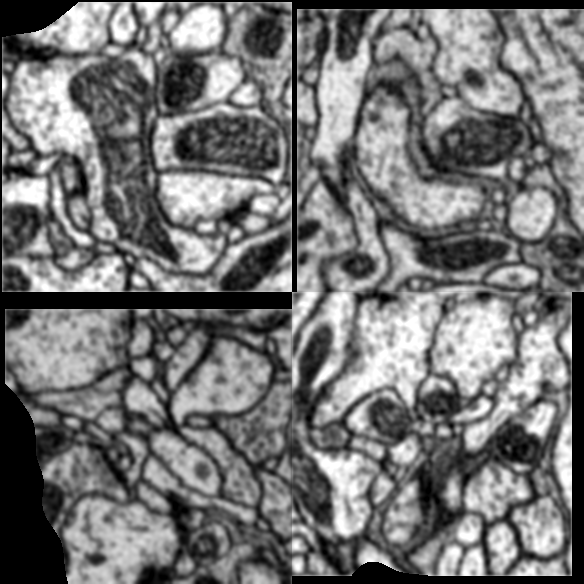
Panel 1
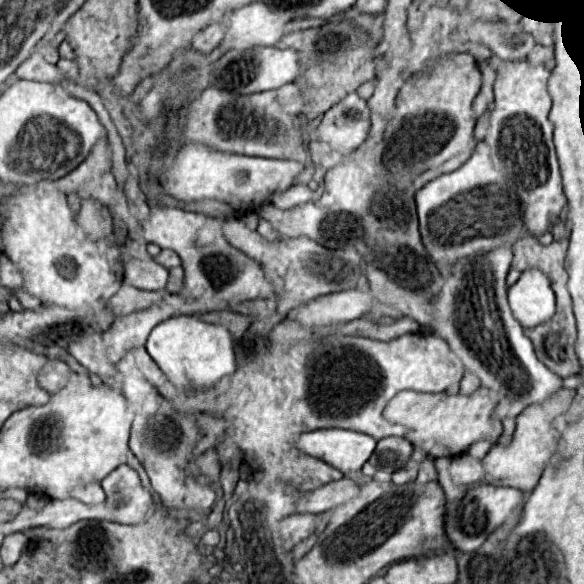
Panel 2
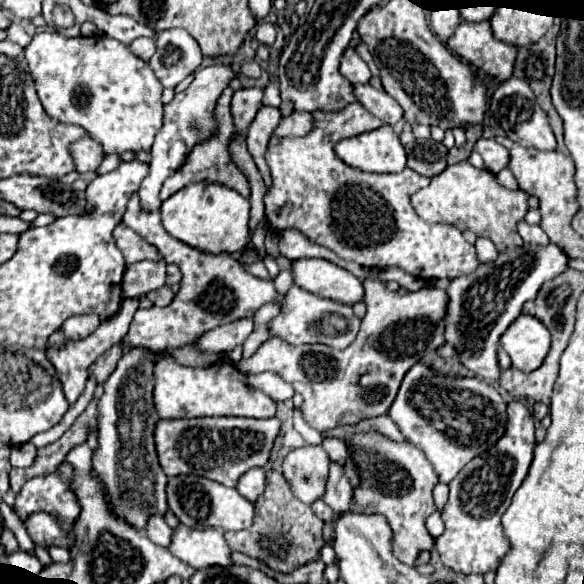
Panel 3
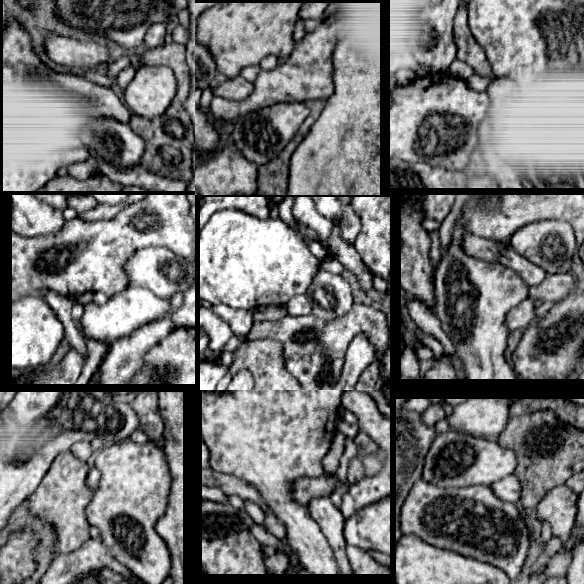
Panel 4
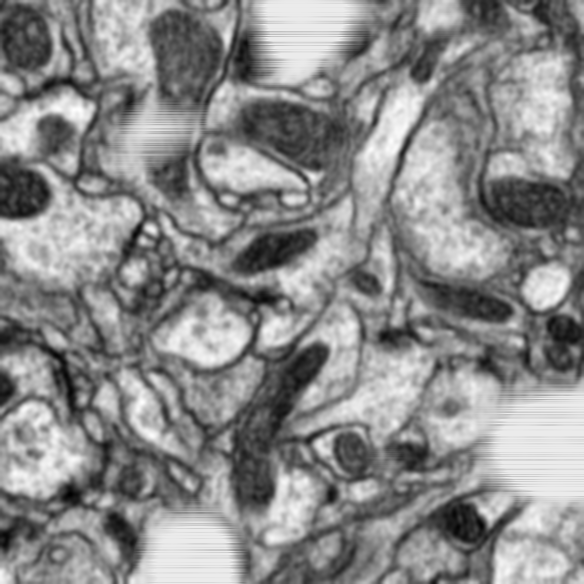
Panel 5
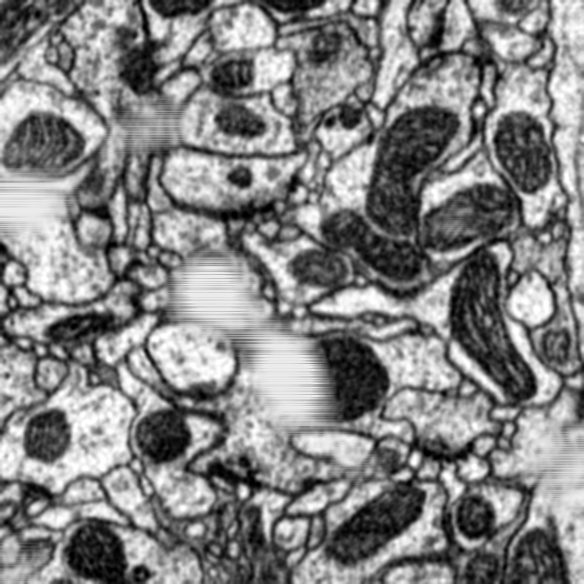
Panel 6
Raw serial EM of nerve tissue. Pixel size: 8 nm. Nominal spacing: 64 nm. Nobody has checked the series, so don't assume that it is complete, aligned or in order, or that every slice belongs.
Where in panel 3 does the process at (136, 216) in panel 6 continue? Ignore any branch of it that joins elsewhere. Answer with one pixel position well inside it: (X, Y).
(101, 370)

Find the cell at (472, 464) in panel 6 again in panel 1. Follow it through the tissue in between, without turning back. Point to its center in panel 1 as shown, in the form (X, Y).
(479, 410)

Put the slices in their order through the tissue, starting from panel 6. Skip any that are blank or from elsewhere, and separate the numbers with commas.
6, 2, 3, 4, 1, 5

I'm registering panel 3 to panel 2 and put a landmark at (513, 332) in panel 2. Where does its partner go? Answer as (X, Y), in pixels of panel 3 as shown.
(515, 303)

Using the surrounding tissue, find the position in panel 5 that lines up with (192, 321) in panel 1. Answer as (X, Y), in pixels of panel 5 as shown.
(189, 269)

